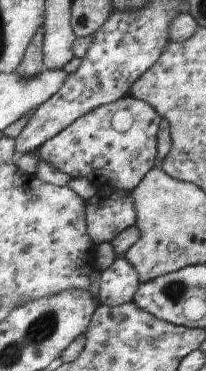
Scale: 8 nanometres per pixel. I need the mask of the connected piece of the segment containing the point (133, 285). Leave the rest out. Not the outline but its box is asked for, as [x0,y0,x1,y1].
[96,256,141,307]

